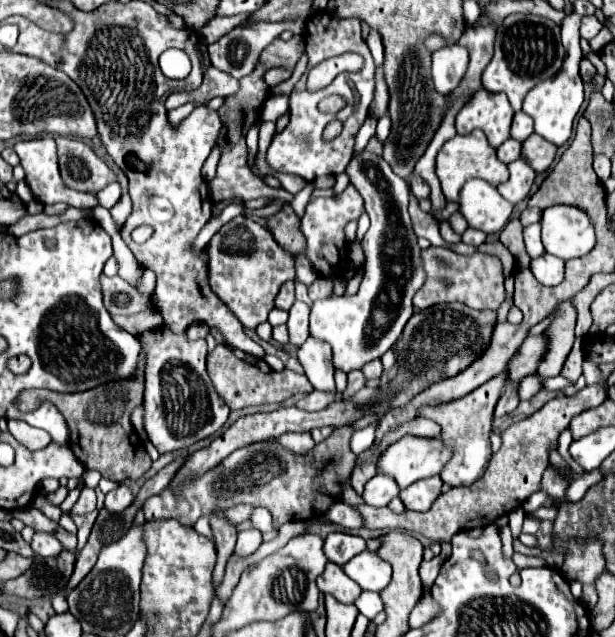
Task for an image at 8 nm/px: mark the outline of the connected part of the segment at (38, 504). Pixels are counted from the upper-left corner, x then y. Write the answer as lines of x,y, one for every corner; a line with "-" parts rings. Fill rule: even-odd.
37,493
31,502
31,506
38,508
44,515
54,522
59,522
61,510
59,506
51,504
43,493

